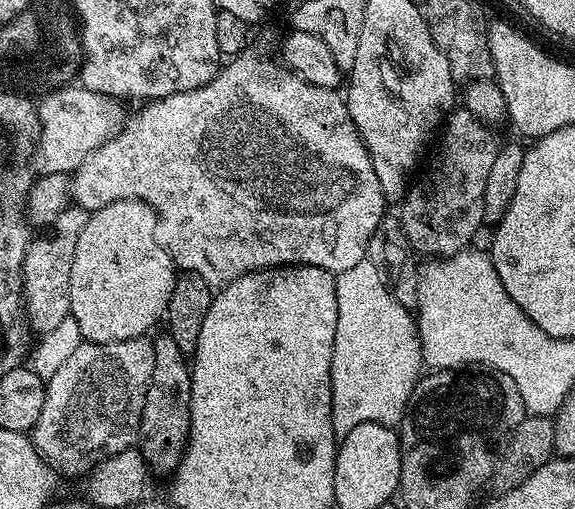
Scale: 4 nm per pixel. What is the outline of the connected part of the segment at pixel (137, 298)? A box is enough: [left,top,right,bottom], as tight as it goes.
[68,200,178,344]

